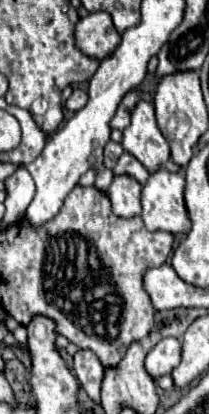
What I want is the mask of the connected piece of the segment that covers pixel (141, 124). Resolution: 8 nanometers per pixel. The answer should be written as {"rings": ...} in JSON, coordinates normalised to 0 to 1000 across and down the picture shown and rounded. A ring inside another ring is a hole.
{"rings":[[[660,246],[632,266],[632,295],[593,314],[593,362],[651,377],[727,420],[813,386],[813,353],[737,295],[737,256],[718,246]]]}

